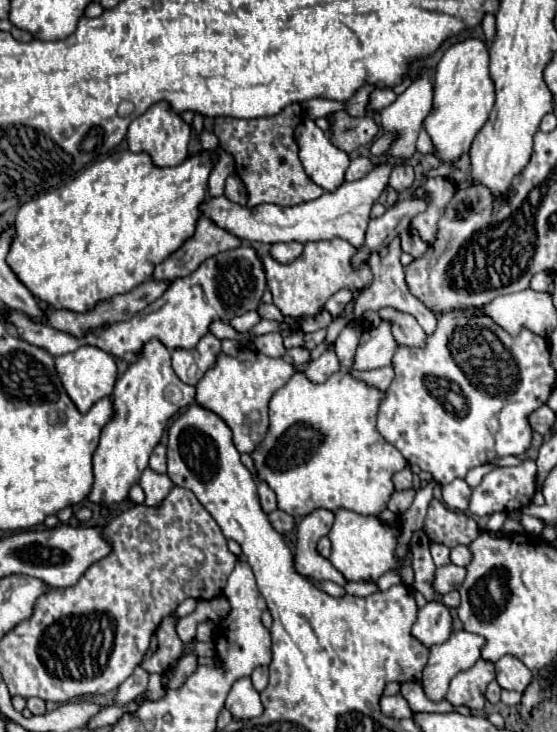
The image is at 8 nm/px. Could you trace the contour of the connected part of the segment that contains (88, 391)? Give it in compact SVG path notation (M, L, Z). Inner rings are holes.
M83 345L73 353L55 357L55 369L59 373L59 379L61 379L67 395L71 397L71 401L77 405L77 409L81 413L87 413L93 403L111 395L115 379L117 379L115 359L109 353L105 353L103 349L93 347L93 345Z

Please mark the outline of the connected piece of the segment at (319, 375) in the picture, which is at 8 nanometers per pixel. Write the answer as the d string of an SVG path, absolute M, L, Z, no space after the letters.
M325 353L325 355L321 355L317 361L311 361L303 373L307 375L309 381L313 381L313 383L323 383L323 381L327 381L337 369L339 369L339 361L337 361L335 353Z

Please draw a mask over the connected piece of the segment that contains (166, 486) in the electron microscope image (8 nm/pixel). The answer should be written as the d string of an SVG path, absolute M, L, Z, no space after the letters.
M149 467L143 471L141 475L141 483L139 483L145 491L145 505L147 507L159 507L163 503L163 499L167 497L167 493L171 491L173 483L167 475L161 475L161 473L155 473L151 471Z

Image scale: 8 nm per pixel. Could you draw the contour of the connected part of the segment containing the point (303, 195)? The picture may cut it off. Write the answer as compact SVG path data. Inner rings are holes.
M299 103L287 105L275 117L261 117L239 121L235 117L217 117L213 133L219 137L219 147L233 155L237 175L247 187L247 207L257 207L263 203L273 203L279 207L291 207L305 201L313 201L321 197L321 187L317 187L303 171L303 165L297 157L297 143L293 139L293 131L303 117L303 109Z

